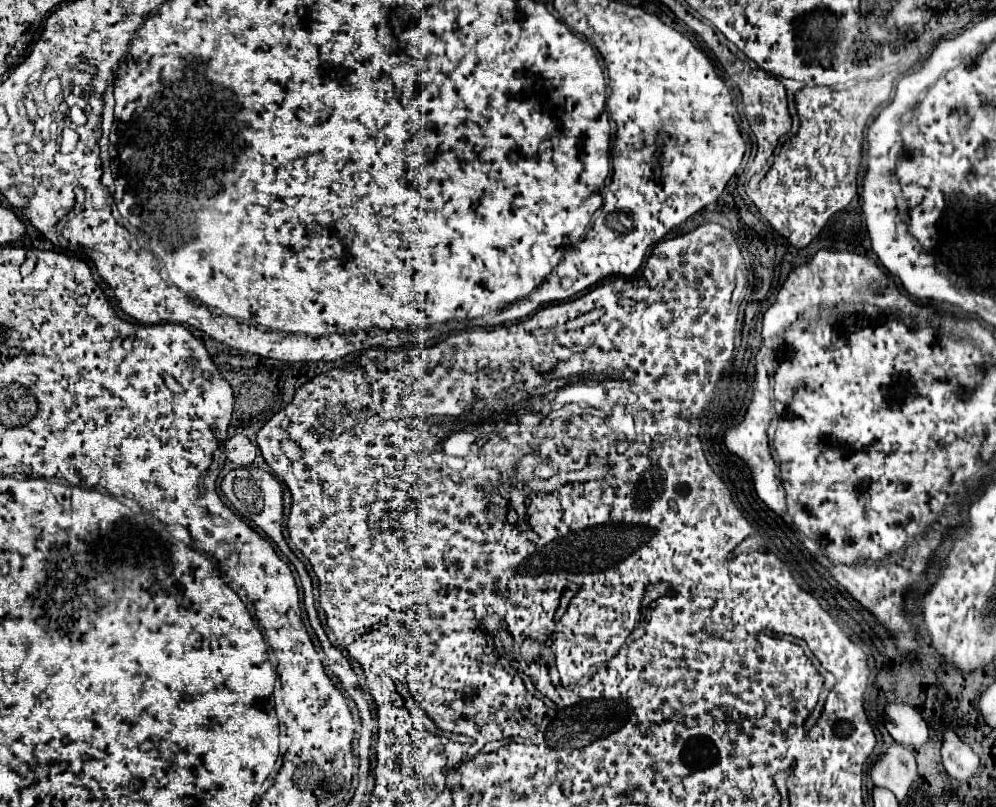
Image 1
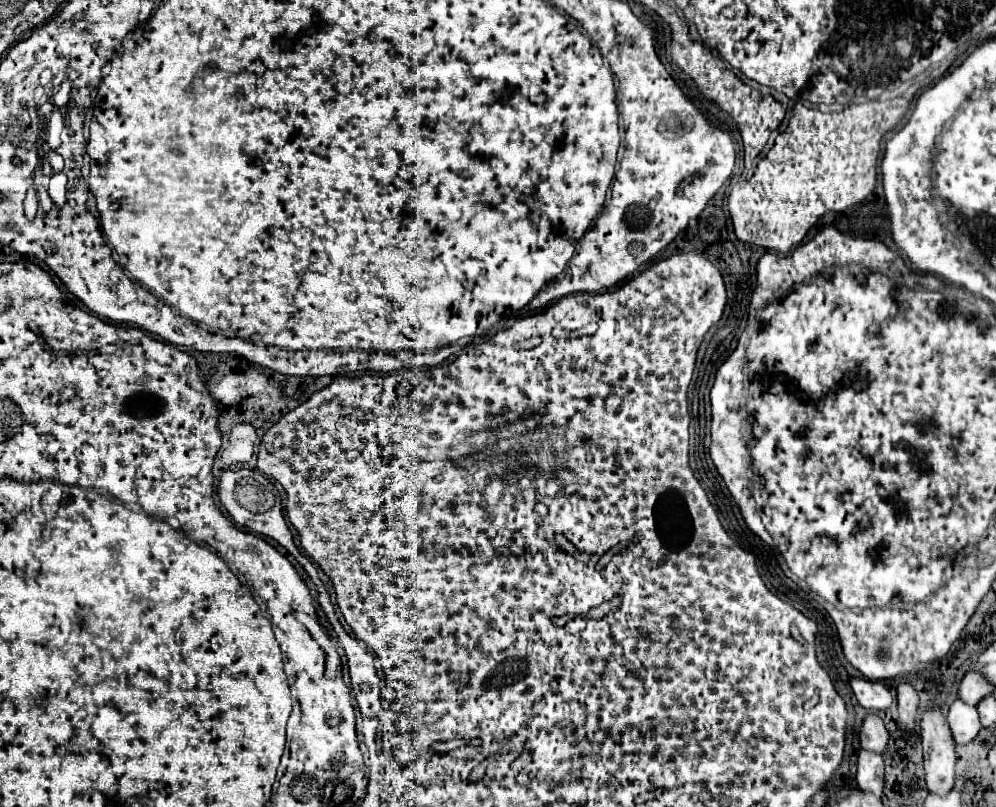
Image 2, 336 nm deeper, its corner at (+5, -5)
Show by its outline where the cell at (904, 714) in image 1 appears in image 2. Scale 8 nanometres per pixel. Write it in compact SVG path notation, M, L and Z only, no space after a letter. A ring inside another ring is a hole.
M851 679L851 689L861 707L873 713L887 711L893 703L893 693L883 683L873 683L865 679Z

